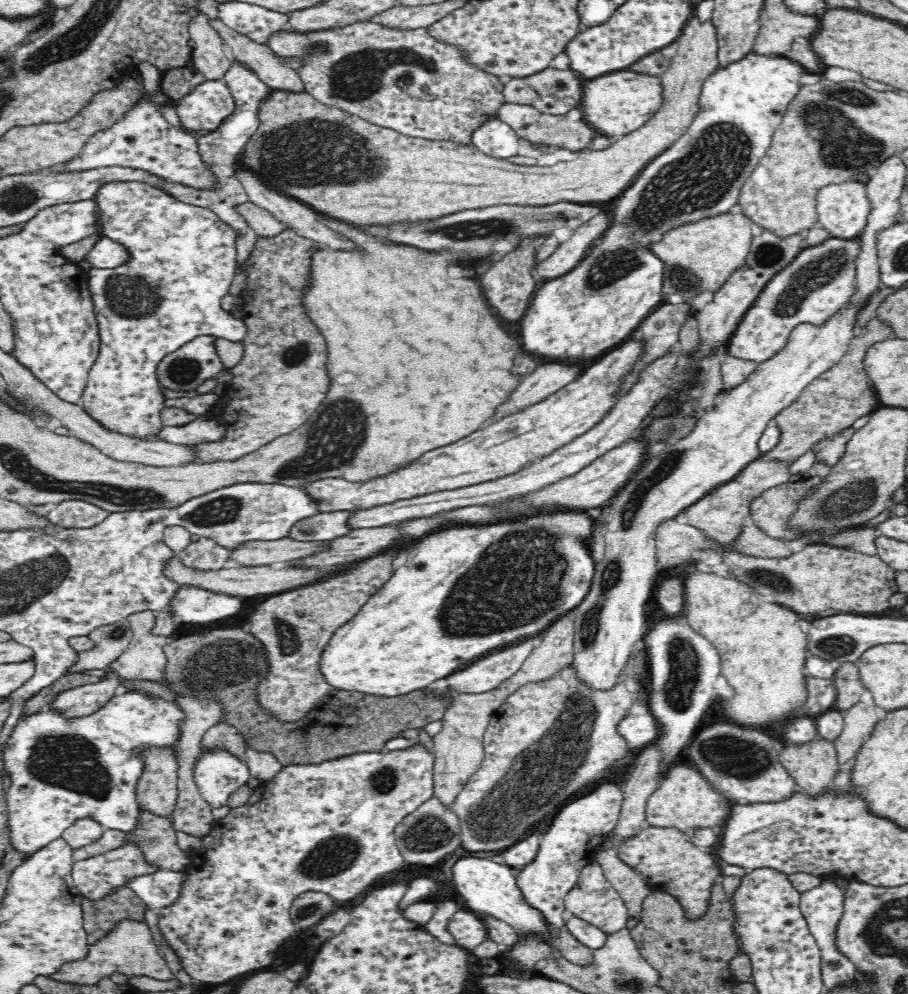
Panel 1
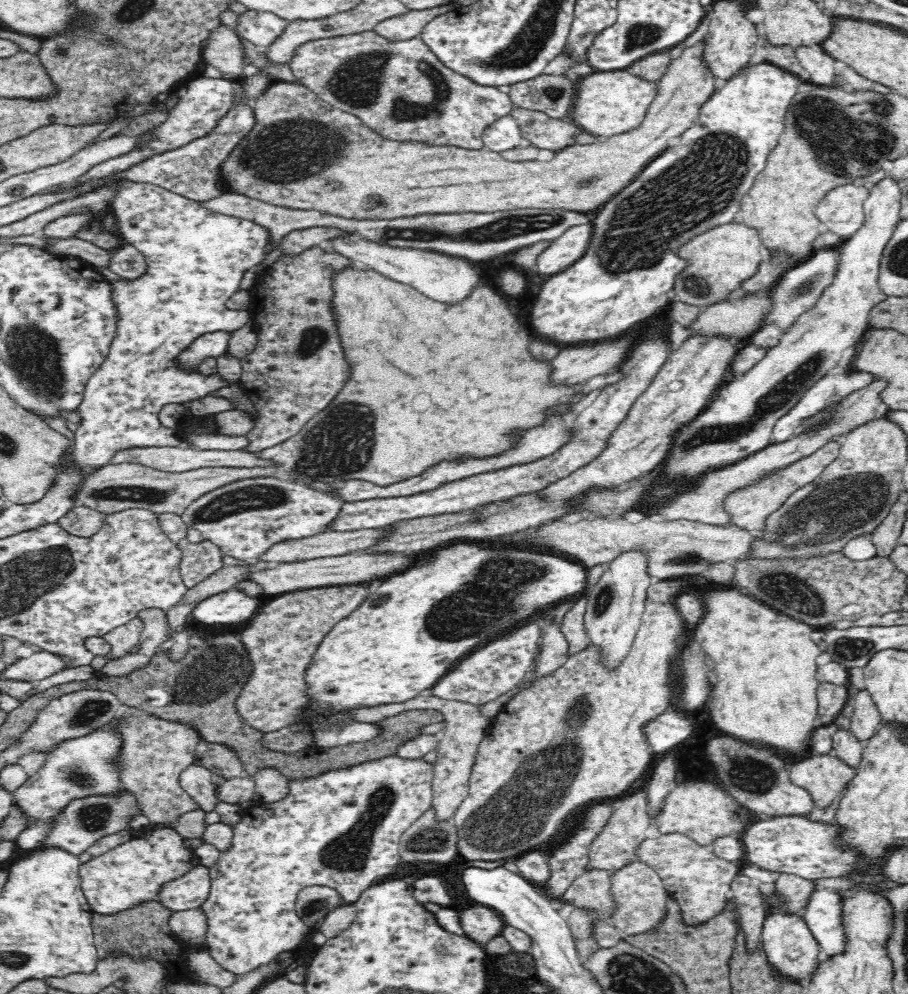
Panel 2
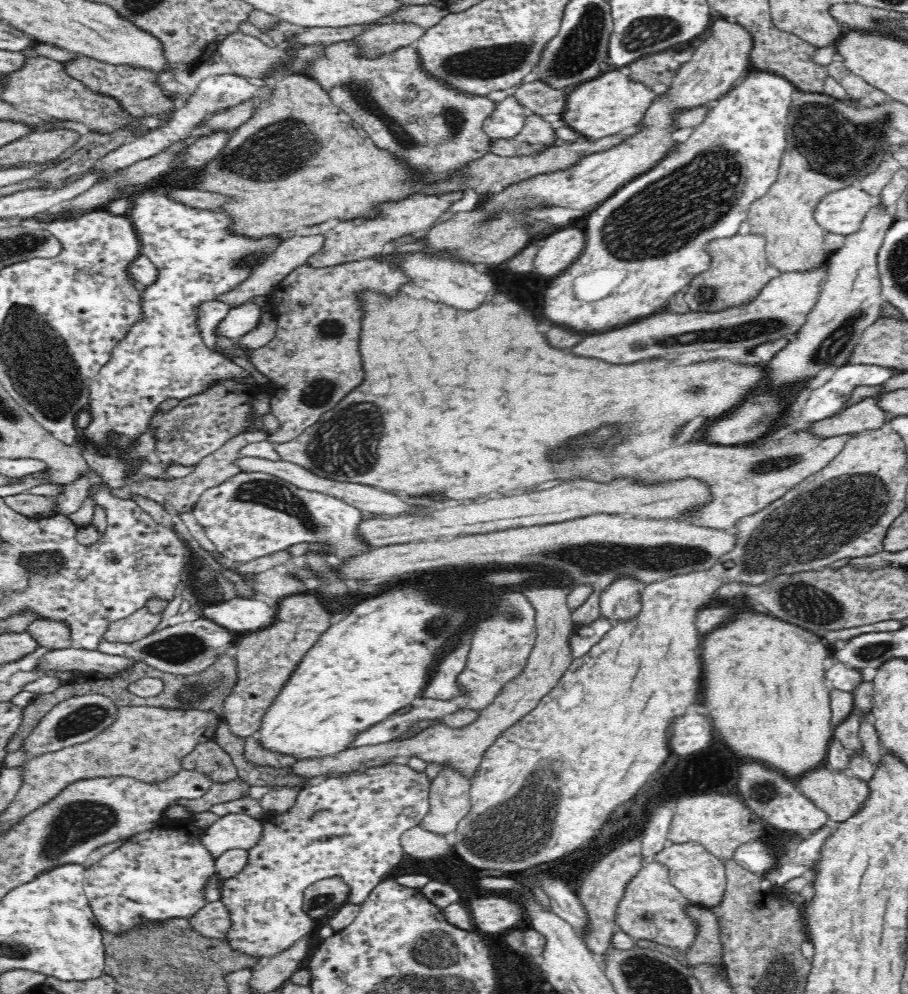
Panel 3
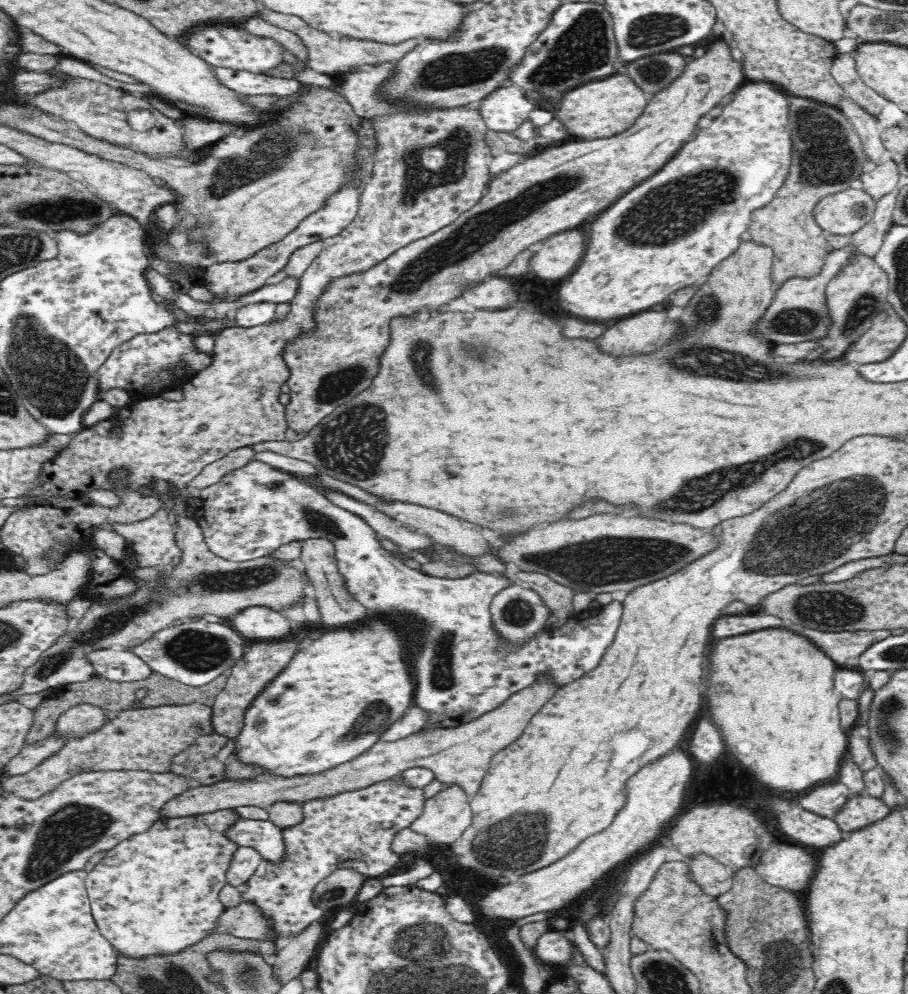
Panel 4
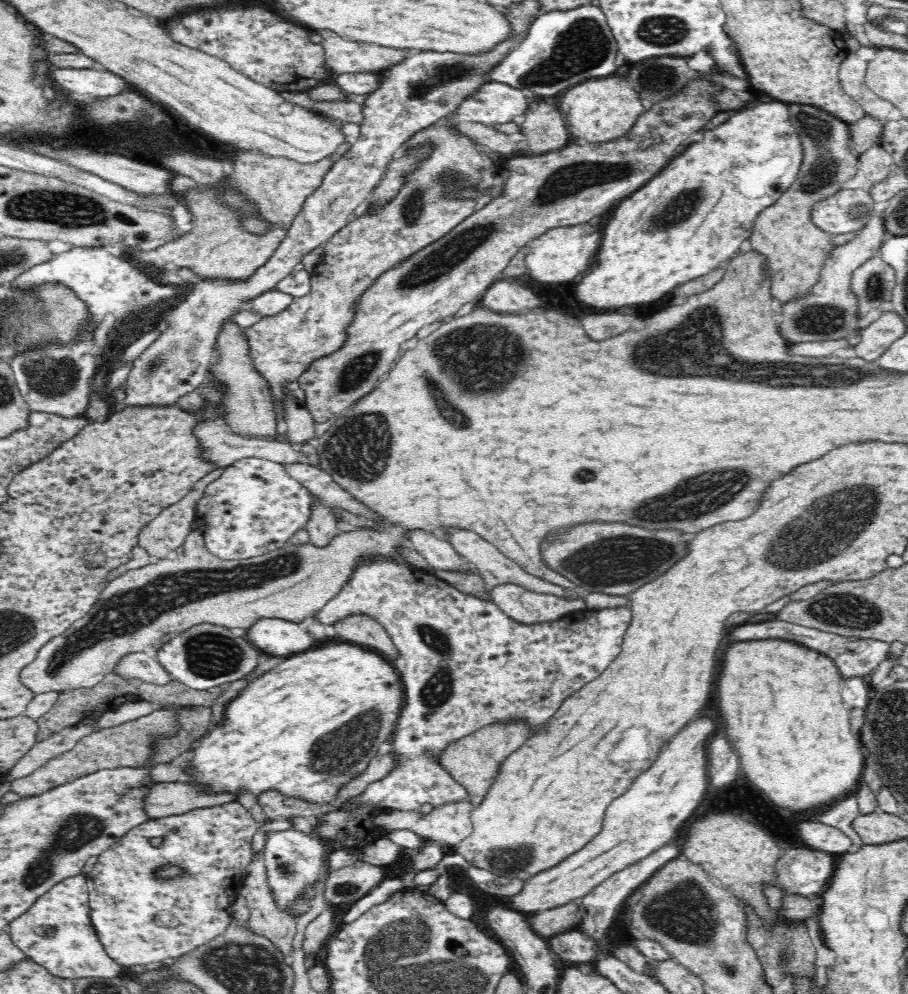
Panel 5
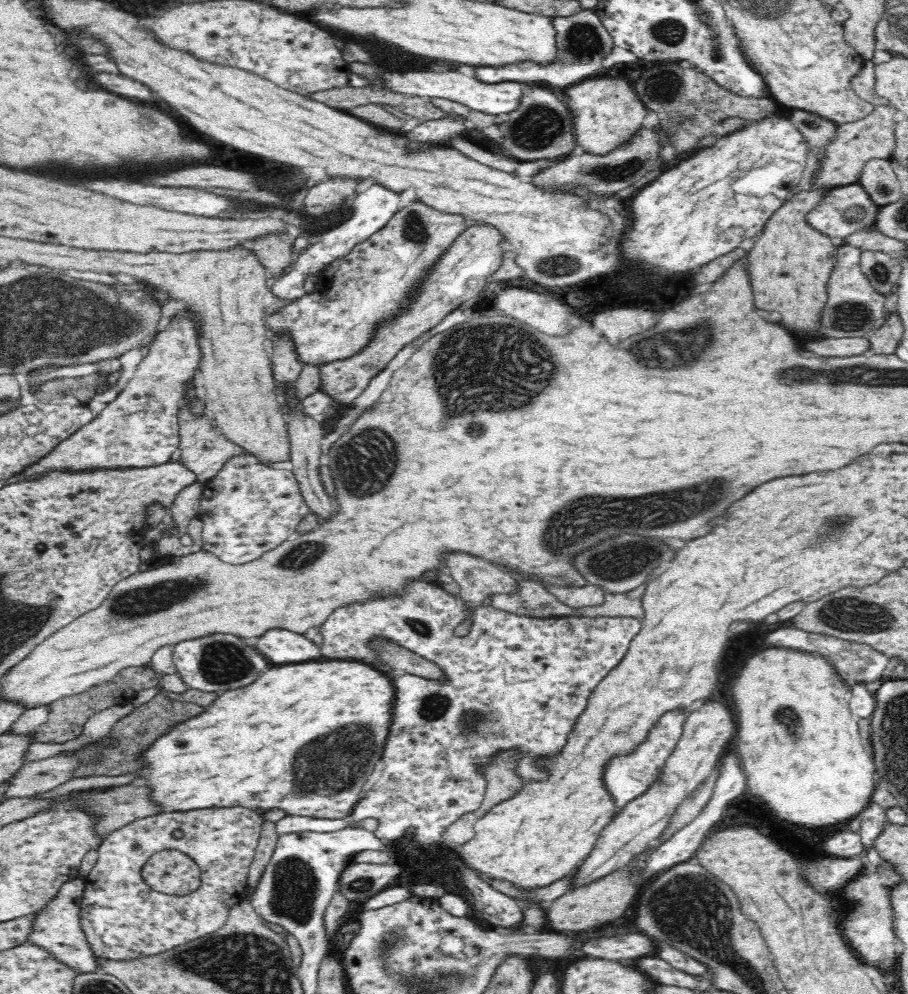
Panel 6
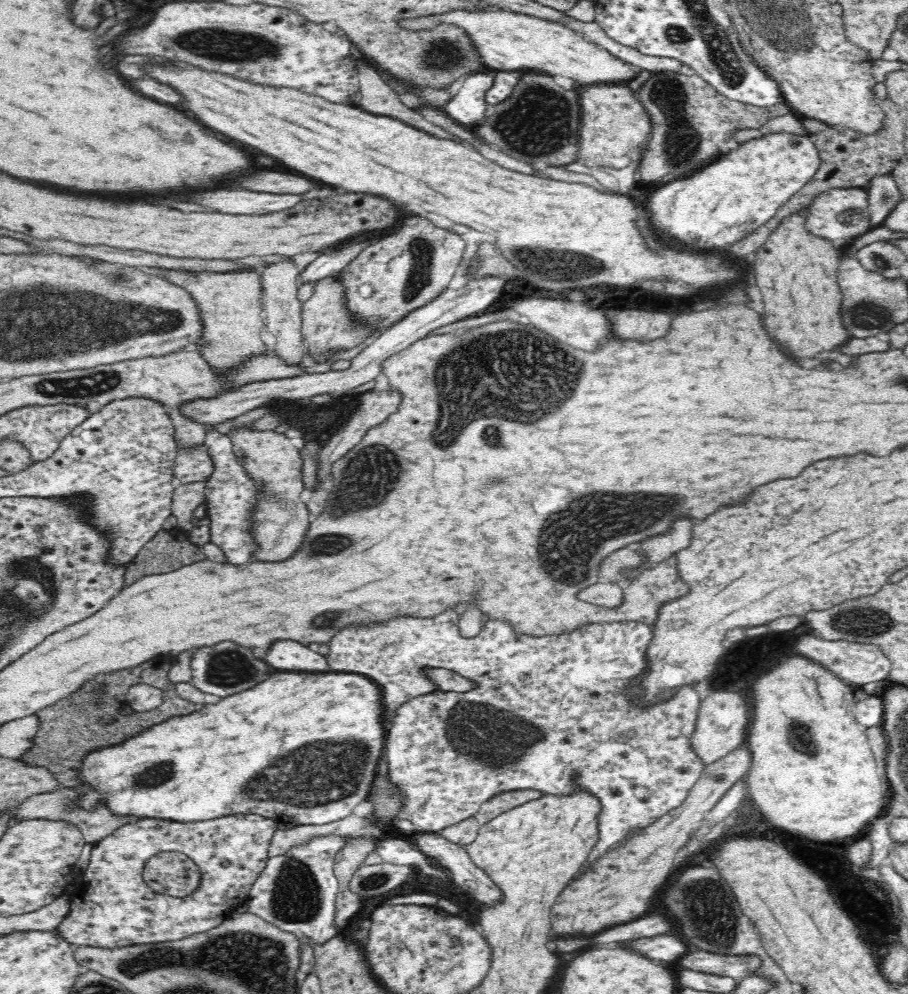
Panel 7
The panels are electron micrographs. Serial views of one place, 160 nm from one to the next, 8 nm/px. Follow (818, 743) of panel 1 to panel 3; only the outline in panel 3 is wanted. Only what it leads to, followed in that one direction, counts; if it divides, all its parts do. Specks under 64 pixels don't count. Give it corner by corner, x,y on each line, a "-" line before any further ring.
828,766
810,771
795,783
806,797
827,814
830,820
839,823
854,816
865,805
871,791
866,781
860,780
848,772
833,771

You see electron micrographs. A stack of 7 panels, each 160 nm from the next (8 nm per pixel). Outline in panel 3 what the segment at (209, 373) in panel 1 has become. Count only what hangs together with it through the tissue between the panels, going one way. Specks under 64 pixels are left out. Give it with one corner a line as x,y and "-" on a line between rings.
250,301
231,308
226,318
217,326
215,334
222,334
236,344
241,336
258,326
262,311
262,307

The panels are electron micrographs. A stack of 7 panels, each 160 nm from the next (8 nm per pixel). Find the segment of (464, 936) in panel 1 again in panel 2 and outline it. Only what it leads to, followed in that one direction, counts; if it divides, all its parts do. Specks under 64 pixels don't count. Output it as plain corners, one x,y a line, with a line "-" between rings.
482,904
467,908
460,918
465,935
482,945
500,935
506,926
501,914

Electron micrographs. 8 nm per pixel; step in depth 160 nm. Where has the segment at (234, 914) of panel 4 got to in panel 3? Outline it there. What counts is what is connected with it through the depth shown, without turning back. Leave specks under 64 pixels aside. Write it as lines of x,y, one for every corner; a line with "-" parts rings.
221,899
203,906
189,921
206,938
226,939
232,926
230,911

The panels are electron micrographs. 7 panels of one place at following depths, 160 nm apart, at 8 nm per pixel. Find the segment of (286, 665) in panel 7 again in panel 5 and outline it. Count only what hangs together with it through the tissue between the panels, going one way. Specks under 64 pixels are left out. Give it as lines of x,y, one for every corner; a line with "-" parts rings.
278,618
258,620
248,630
247,639
261,652
283,658
306,652
316,640
314,633
308,634
298,624

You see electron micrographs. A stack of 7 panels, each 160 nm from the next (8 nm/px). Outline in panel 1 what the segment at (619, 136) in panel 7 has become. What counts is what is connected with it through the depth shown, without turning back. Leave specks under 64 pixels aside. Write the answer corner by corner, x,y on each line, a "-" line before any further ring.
627,69
613,71
594,79
583,79
582,90
582,120
605,136
620,136
640,128
650,120
650,116
663,102
660,78
636,74

